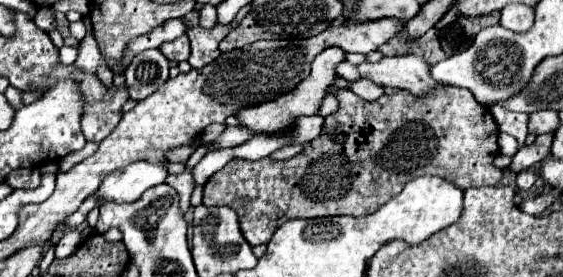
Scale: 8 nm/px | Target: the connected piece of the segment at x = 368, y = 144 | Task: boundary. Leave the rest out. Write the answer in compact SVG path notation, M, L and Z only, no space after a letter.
M443 85L429 91L427 95L433 95L433 97L413 97L409 91L395 91L395 93L389 93L389 95L383 95L381 99L369 103L369 101L363 101L361 97L357 97L355 93L351 93L349 89L339 89L335 93L337 101L339 101L339 109L331 115L325 117L325 123L323 123L323 129L321 129L321 135L313 141L309 141L305 145L305 149L301 153L297 153L295 157L291 159L285 159L285 161L273 161L273 159L259 159L259 161L247 161L247 159L233 159L229 161L221 171L217 171L207 183L205 183L205 195L203 195L203 205L229 205L231 209L235 209L235 213L239 215L239 223L241 223L241 231L243 231L243 237L247 239L249 245L261 245L261 243L269 243L269 239L273 237L275 229L285 223L287 219L311 219L311 217L327 217L327 215L353 215L353 217L361 217L361 215L369 215L369 213L375 213L381 205L385 205L387 201L391 201L399 191L401 187L419 177L419 175L437 175L437 177L443 177L447 181L451 181L455 187L459 189L469 189L469 187L485 187L485 185L497 185L499 179L501 179L501 169L497 171L497 167L493 165L495 157L497 157L497 135L499 135L499 129L497 129L497 123L491 115L491 111L483 105L479 105L475 101L475 97L467 91L467 89L461 89L461 87L449 87L449 85Z

